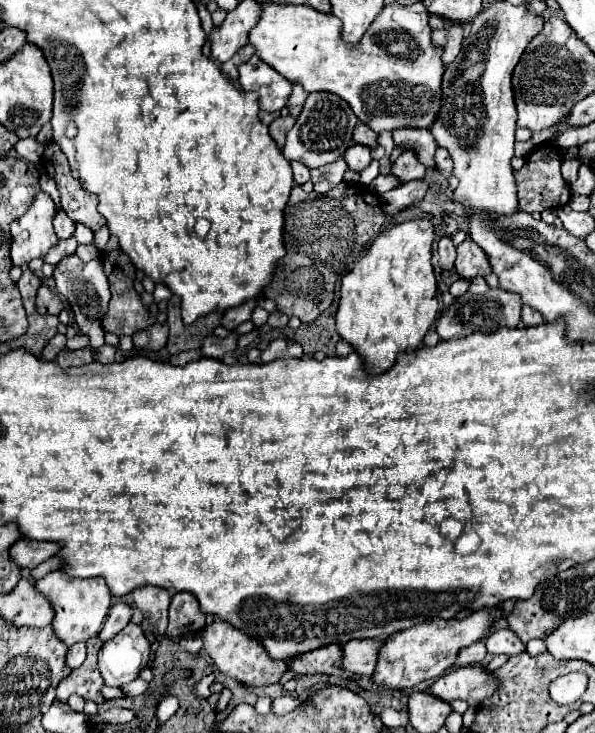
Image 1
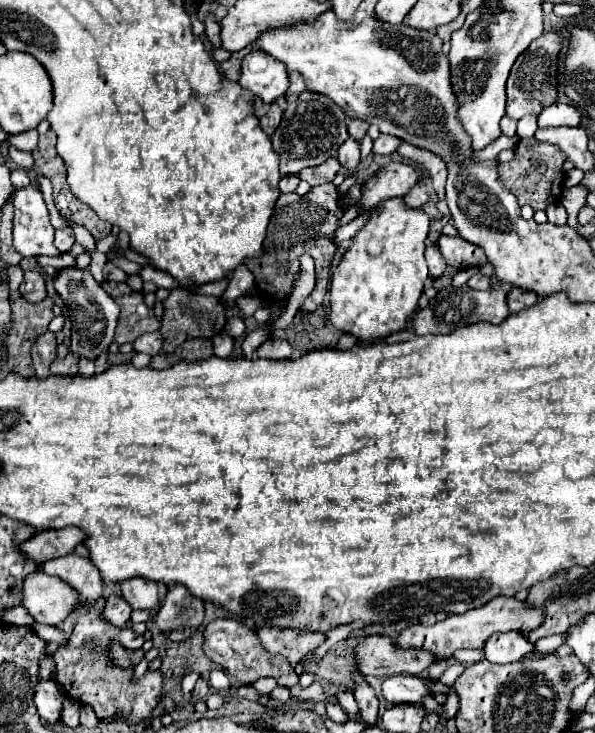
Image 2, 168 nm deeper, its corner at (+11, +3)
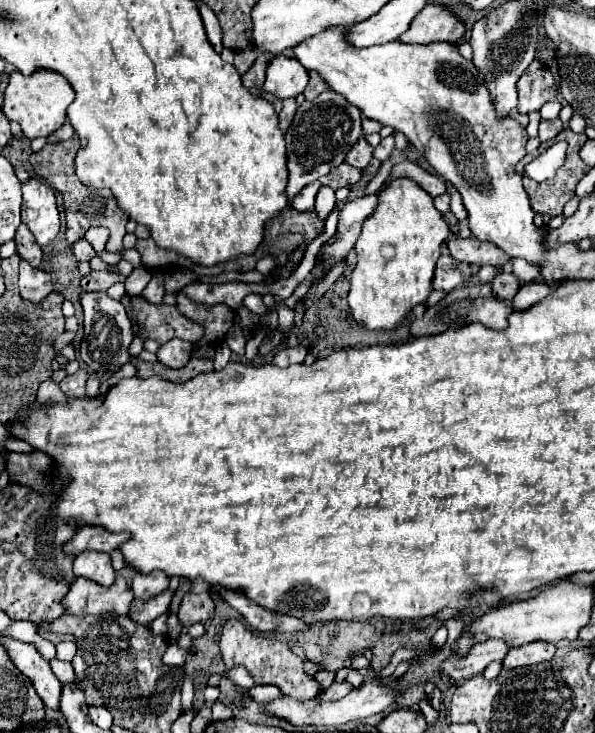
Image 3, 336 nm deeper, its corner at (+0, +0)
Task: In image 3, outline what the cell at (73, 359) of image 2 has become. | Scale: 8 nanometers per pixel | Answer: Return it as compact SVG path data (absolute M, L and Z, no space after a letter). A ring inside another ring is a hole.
M79 369L77 373L73 373L73 375L67 375L59 385L61 385L61 391L65 393L65 395L69 395L69 397L83 397L85 395L85 381L87 381L87 377L89 377L89 373L87 373L87 369Z

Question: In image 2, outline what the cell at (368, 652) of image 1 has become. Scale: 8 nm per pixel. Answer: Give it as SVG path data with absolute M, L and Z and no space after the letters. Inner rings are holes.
M368 636L362 646L358 646L356 656L364 676L420 676L438 662L428 650L396 648L388 636Z

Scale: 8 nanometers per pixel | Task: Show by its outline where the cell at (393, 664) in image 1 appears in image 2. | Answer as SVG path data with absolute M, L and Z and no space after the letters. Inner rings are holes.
M498 596L480 608L468 610L464 614L452 614L444 622L436 622L434 626L414 624L398 636L396 646L416 646L422 650L430 650L432 654L440 654L440 658L446 660L460 648L482 648L486 644L486 640L496 632L518 630L522 634L528 634L528 632L536 630L538 626L542 626L542 622L544 622L542 608L532 608L532 606L528 606L528 602L522 602L516 598Z

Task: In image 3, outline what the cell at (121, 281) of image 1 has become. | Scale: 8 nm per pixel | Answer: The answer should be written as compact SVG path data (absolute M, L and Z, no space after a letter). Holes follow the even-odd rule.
M123 297L121 303L125 305L129 319L133 321L133 329L137 337L143 339L155 339L159 343L167 343L173 337L179 337L183 341L199 341L203 335L203 329L183 317L177 307L171 305L155 305L149 303L143 297Z

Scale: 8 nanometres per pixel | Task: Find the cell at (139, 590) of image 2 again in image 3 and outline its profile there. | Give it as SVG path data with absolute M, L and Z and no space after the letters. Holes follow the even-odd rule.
M159 571L149 573L149 575L135 573L133 583L131 583L135 599L141 599L141 601L149 601L151 597L157 597L167 587L169 587L169 577L165 573L159 573Z

